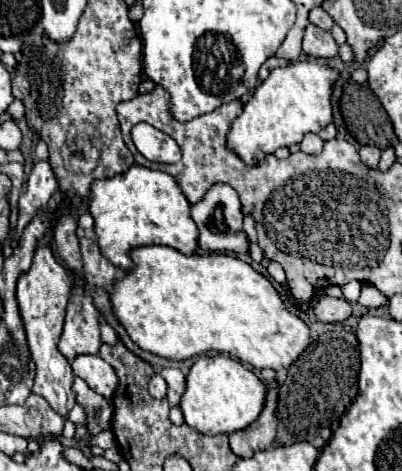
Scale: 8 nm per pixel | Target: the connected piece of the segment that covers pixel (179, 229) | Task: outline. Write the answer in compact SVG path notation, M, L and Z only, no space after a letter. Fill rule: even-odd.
M133 165L129 171L109 179L95 179L89 197L89 213L95 219L101 255L121 269L129 265L129 249L141 245L167 245L183 255L193 255L199 231L189 209L189 201L171 175L141 165Z

